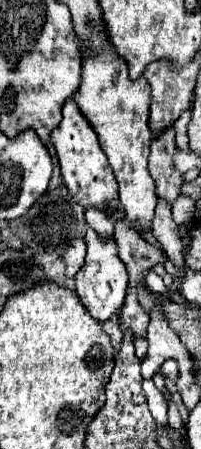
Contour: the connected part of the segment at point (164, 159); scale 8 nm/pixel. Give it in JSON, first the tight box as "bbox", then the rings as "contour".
{"bbox":[149,127,183,203],"contour":[[[169,127],[167,133],[151,141],[151,155],[149,155],[149,171],[157,185],[157,197],[173,203],[181,195],[183,177],[173,167],[173,155],[177,151],[175,145],[175,131]]]}

